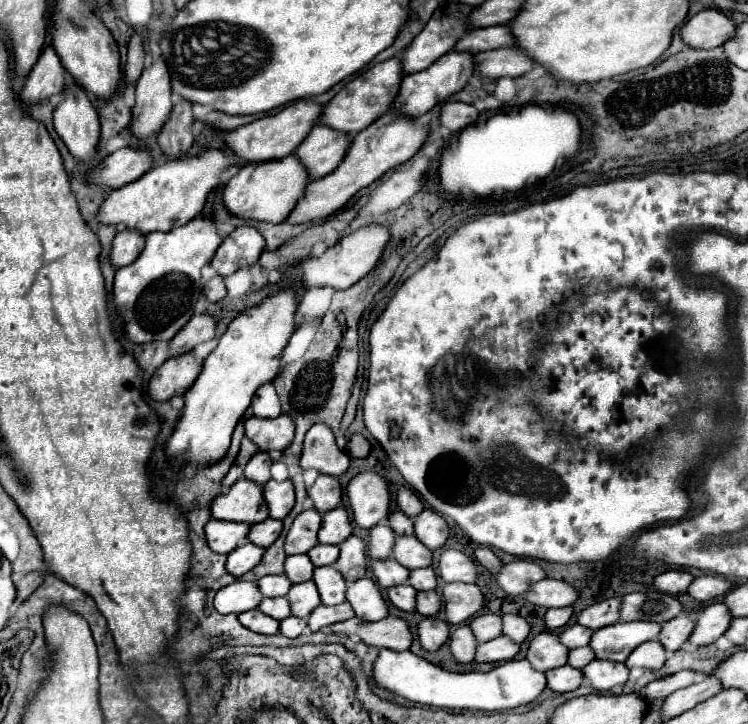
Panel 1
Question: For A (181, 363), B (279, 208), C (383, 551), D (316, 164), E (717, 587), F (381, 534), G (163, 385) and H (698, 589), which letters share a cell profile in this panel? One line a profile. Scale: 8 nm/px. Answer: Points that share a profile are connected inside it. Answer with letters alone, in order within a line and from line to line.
A G
B
C F
D
E H

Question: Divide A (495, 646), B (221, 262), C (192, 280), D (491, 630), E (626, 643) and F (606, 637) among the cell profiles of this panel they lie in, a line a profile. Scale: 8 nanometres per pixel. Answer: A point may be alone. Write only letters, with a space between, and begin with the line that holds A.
A
B
C
D
E F

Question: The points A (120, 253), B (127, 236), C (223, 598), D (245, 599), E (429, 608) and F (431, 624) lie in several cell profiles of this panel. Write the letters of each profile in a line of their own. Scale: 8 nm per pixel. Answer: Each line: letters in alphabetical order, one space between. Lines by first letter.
A B
C D
E
F

